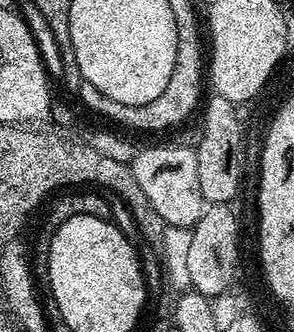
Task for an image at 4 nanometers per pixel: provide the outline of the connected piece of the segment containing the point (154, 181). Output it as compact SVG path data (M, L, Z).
M165 140L160 146L143 146L131 161L130 168L133 176L137 176L137 184L145 188L149 204L157 208L157 216L161 216L168 227L194 227L205 209L195 148L177 147L172 140Z

